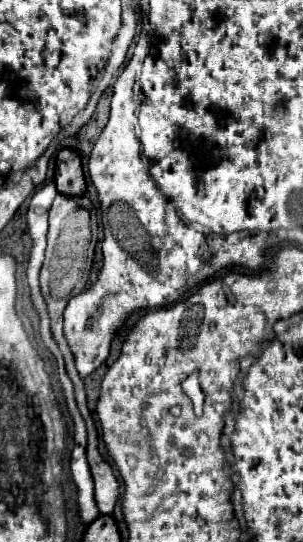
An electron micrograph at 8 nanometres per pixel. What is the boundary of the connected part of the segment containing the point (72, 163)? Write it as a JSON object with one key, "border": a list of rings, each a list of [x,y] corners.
{"border":[[[62,149],[56,159],[54,183],[58,193],[68,197],[82,197],[86,191],[86,181],[82,173],[80,155],[72,149]]]}

